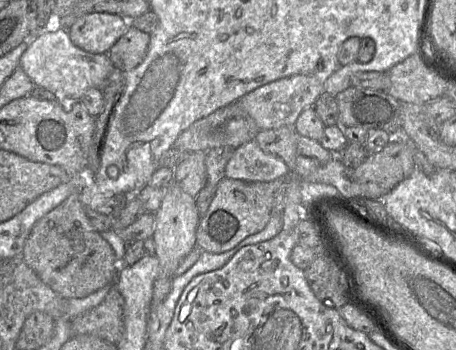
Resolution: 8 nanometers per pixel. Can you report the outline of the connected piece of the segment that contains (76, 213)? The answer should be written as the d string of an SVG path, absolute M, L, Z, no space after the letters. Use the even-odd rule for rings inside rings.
M79 189L34 225L25 242L22 259L46 285L65 299L84 298L106 285L113 284L119 271L112 247L103 239L101 233L92 227L86 216Z

